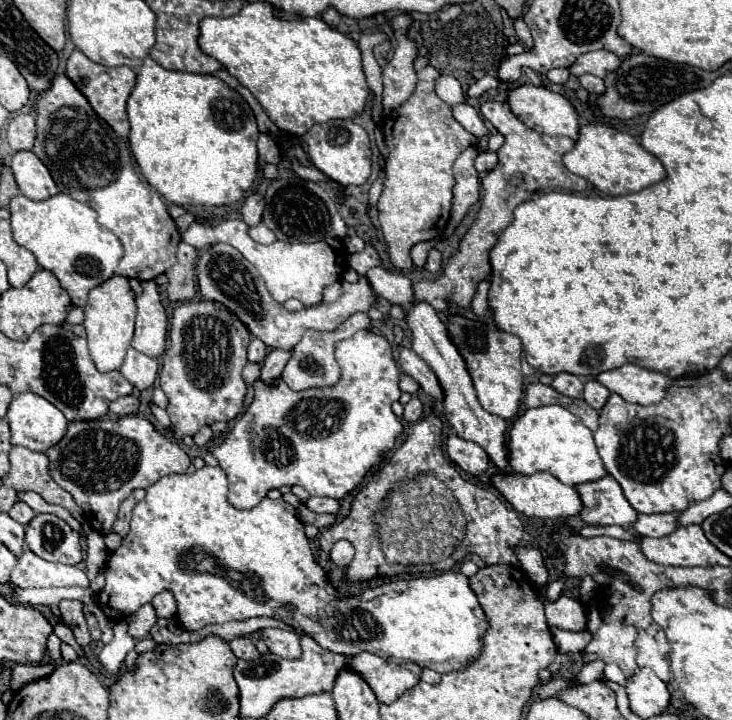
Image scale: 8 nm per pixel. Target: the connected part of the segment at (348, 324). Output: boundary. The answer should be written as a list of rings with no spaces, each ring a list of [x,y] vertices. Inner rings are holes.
[[[354,313],[350,319],[346,319],[336,331],[330,333],[322,333],[322,331],[306,331],[304,337],[300,339],[300,343],[294,345],[294,353],[288,361],[288,365],[282,371],[282,379],[288,383],[290,389],[294,391],[302,391],[302,389],[310,389],[310,387],[326,387],[326,385],[334,385],[340,379],[340,367],[334,359],[334,343],[342,341],[342,339],[350,339],[356,331],[360,329],[368,329],[370,327],[370,317],[366,313]]]

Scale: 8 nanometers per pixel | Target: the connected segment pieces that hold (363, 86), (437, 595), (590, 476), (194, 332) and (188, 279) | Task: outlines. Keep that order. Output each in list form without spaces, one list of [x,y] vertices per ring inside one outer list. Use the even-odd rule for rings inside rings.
[[[244,3],[238,15],[202,19],[198,45],[202,53],[218,59],[232,77],[236,77],[246,89],[250,89],[268,113],[268,117],[280,129],[294,137],[302,137],[314,123],[326,123],[332,119],[352,119],[354,115],[362,113],[366,105],[368,83],[362,73],[358,45],[348,35],[328,27],[320,17],[282,21],[274,17],[270,3]]]
[[[206,465],[206,467],[198,469],[192,475],[172,473],[168,477],[160,477],[160,481],[156,481],[154,485],[148,487],[146,497],[132,511],[130,533],[126,535],[126,541],[122,539],[122,545],[114,553],[110,553],[110,559],[108,559],[106,585],[104,585],[104,591],[98,595],[98,603],[102,605],[102,611],[106,613],[108,619],[120,619],[120,617],[132,615],[144,603],[150,603],[154,595],[158,595],[160,591],[168,589],[168,591],[174,593],[176,603],[178,603],[178,621],[188,631],[200,629],[200,627],[204,627],[208,623],[226,623],[226,621],[232,621],[232,619],[248,619],[248,617],[262,617],[262,615],[266,615],[266,617],[274,617],[274,619],[284,621],[288,627],[296,629],[300,635],[310,635],[322,649],[328,649],[328,651],[334,651],[334,653],[342,653],[342,655],[354,655],[354,653],[360,653],[360,651],[370,651],[374,655],[380,655],[380,657],[392,659],[392,661],[412,661],[412,663],[418,663],[420,667],[430,667],[436,673],[448,673],[448,671],[462,669],[462,667],[466,667],[470,661],[474,661],[480,655],[480,647],[482,647],[480,645],[480,637],[486,633],[488,623],[486,623],[482,607],[478,605],[476,595],[472,593],[472,589],[468,585],[468,577],[464,577],[460,571],[444,571],[440,575],[410,577],[408,581],[406,579],[398,579],[398,581],[392,581],[392,583],[384,583],[384,585],[390,585],[390,593],[380,593],[380,595],[386,595],[386,601],[364,599],[360,595],[350,597],[350,599],[340,599],[336,587],[330,585],[328,575],[324,573],[324,569],[314,559],[312,549],[310,549],[310,541],[308,541],[308,537],[304,533],[304,523],[300,523],[296,519],[294,507],[290,503],[286,503],[284,499],[264,497],[258,503],[256,509],[240,511],[240,509],[234,509],[232,505],[228,505],[226,493],[228,493],[228,479],[226,479],[226,473],[222,471],[222,467],[218,467],[218,465],[216,467],[208,467]],[[330,603],[334,603],[334,609],[336,609],[334,615],[326,613],[326,609],[330,607]]]
[[[544,405],[524,411],[510,429],[508,461],[516,473],[532,475],[548,471],[564,485],[580,485],[606,475],[602,459],[596,451],[592,431],[562,405]]]
[[[190,301],[176,307],[170,325],[170,349],[164,355],[160,371],[160,387],[168,397],[168,415],[172,419],[170,435],[180,441],[184,435],[194,435],[200,427],[212,425],[214,421],[232,421],[242,411],[246,399],[246,383],[242,379],[242,369],[246,365],[250,333],[248,327],[238,321],[224,305],[218,301]]]
[[[182,241],[178,245],[176,263],[172,265],[172,269],[166,271],[166,275],[168,275],[166,295],[170,301],[174,301],[174,303],[176,301],[190,301],[196,295],[194,261],[196,261],[196,249]]]

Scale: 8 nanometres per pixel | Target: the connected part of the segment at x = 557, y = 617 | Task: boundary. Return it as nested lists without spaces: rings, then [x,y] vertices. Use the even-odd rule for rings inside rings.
[[[564,595],[554,603],[544,599],[544,607],[550,625],[562,627],[566,631],[586,631],[588,609],[578,599],[564,597]]]

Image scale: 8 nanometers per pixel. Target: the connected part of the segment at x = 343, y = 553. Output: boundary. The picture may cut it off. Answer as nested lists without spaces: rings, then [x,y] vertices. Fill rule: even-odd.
[[[336,541],[332,551],[330,551],[330,559],[336,563],[336,565],[348,565],[354,557],[354,549],[352,549],[352,543],[350,541]]]

